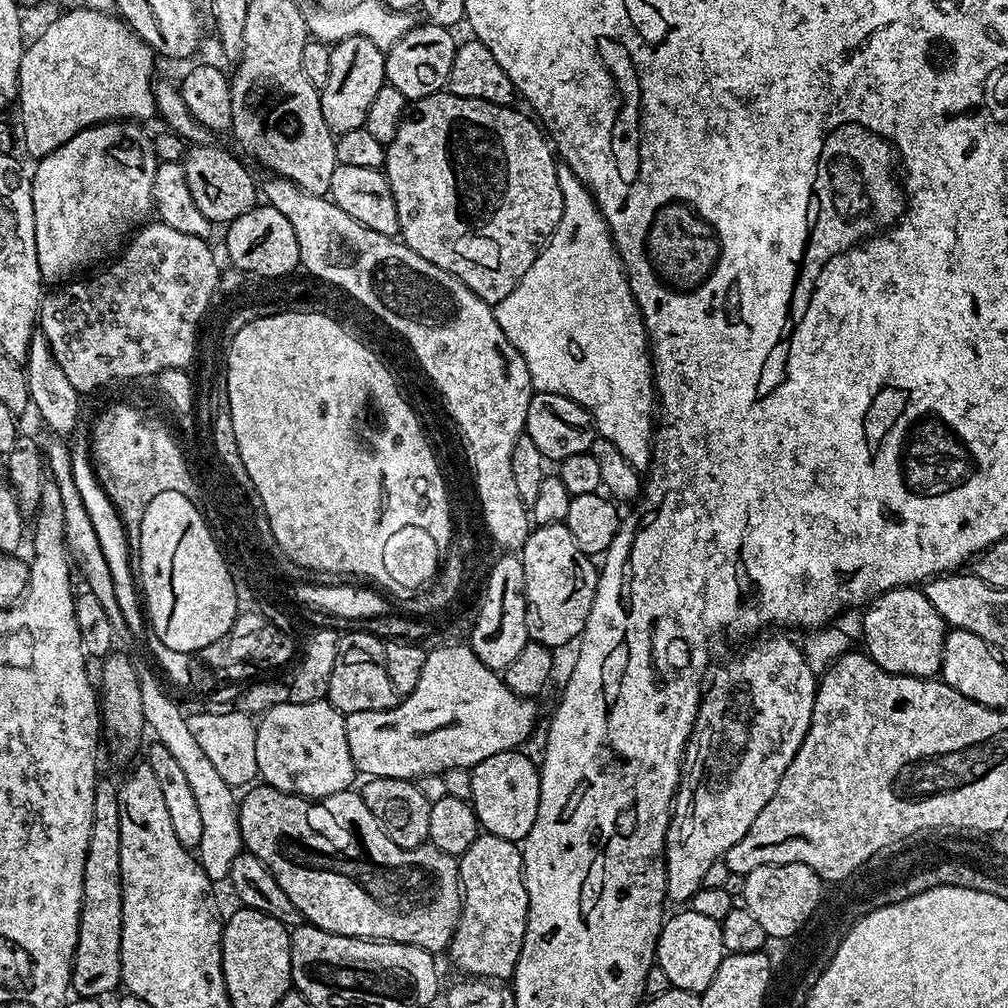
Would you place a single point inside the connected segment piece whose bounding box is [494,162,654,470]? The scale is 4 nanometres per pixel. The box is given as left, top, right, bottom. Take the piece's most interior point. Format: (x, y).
(572, 316)

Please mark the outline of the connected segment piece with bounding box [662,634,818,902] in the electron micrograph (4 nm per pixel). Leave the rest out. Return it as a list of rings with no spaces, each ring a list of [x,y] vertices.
[[[784,634],[772,635],[776,636],[770,637],[769,640],[757,639],[752,642],[757,642],[757,644],[750,645],[741,656],[736,656],[733,660],[728,660],[725,664],[718,665],[716,669],[713,667],[707,677],[706,687],[700,697],[700,709],[696,715],[697,724],[692,727],[692,734],[686,749],[689,757],[696,756],[696,761],[692,764],[692,776],[685,775],[676,789],[676,798],[672,806],[672,821],[668,824],[668,833],[666,834],[666,842],[662,853],[669,901],[691,901],[692,895],[704,883],[706,870],[710,870],[710,866],[714,866],[716,860],[723,860],[724,855],[730,850],[730,846],[734,846],[734,842],[738,842],[742,838],[742,834],[746,834],[746,830],[750,830],[750,826],[754,826],[754,818],[758,818],[758,814],[762,814],[762,806],[766,806],[770,802],[770,798],[774,798],[774,794],[778,790],[778,782],[782,782],[782,774],[786,774],[790,762],[794,762],[794,754],[798,754],[798,750],[810,730],[810,718],[814,710],[814,702],[816,701],[817,673],[812,672],[810,666],[806,666],[804,649],[797,641],[795,644],[794,641],[787,640],[784,637],[787,635]]]

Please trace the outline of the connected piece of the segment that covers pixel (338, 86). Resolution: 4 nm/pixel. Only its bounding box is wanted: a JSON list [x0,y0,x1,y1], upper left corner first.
[319,36,385,137]

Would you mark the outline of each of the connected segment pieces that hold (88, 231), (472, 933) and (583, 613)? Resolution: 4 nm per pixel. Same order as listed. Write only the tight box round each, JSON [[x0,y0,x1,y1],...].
[[31,122,156,286],[446,834,528,982],[522,524,598,650]]

